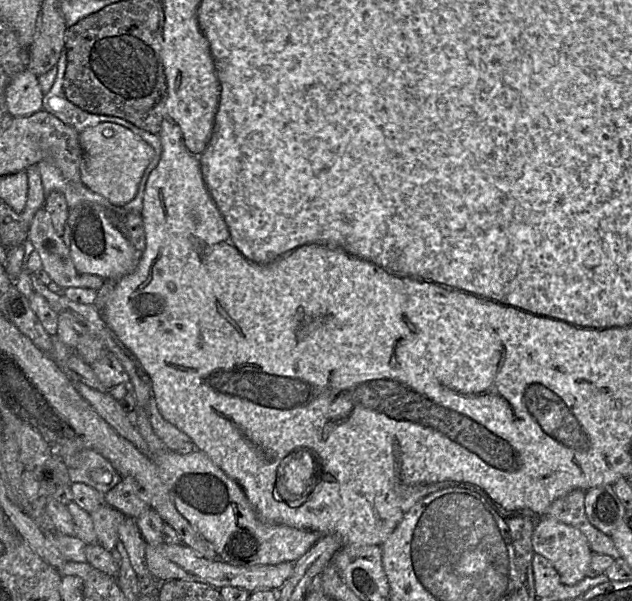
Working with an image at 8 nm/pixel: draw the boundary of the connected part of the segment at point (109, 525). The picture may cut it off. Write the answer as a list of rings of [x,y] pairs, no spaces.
[[[106,503],[92,511],[90,516],[97,535],[97,544],[111,551],[119,541],[118,529],[126,516]]]

